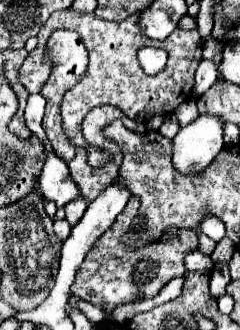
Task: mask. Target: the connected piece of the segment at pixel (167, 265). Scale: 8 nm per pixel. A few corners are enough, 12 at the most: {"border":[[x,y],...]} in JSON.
{"border":[[132,196],[86,254],[72,294],[112,312],[184,276],[194,230],[128,248]]}

